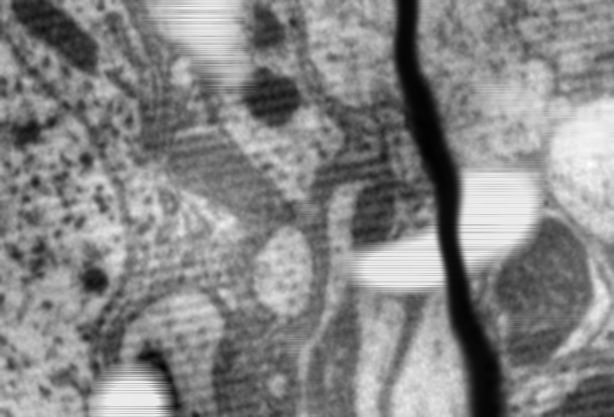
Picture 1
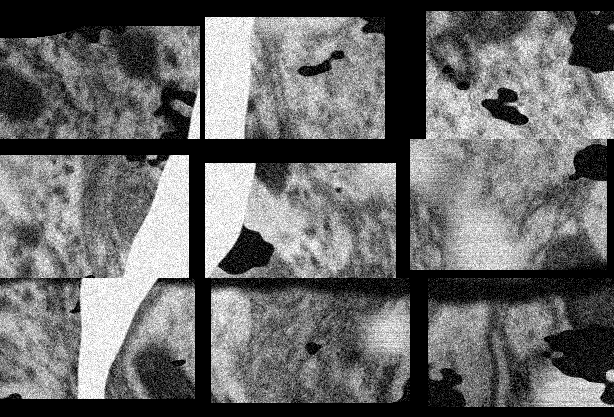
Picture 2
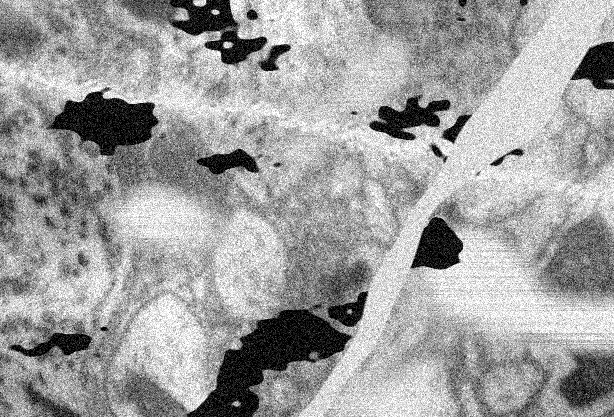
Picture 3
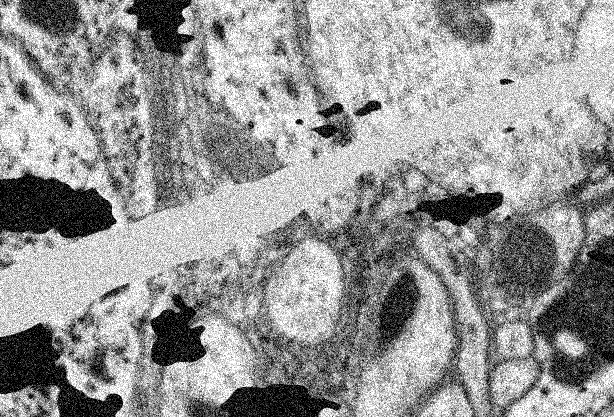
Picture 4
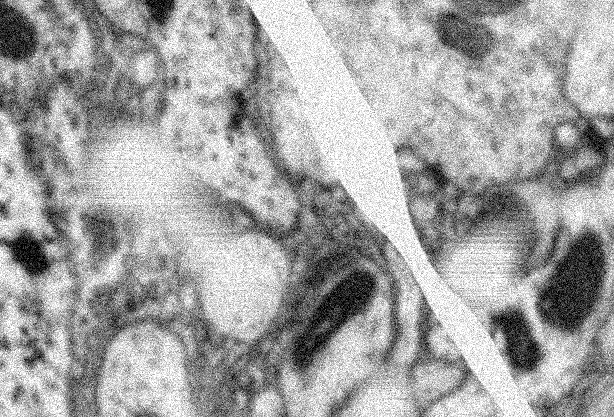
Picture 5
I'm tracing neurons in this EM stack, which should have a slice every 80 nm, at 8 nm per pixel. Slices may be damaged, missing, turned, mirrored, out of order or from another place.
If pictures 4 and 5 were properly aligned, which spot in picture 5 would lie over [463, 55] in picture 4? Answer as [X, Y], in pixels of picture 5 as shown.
[455, 65]

